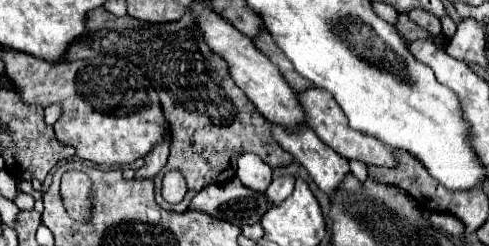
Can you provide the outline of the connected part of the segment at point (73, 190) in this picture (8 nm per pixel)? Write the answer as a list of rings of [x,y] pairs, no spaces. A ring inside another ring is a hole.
[[[66,171],[60,185],[62,203],[68,215],[76,221],[88,219],[88,193],[90,193],[90,179],[82,171]]]

